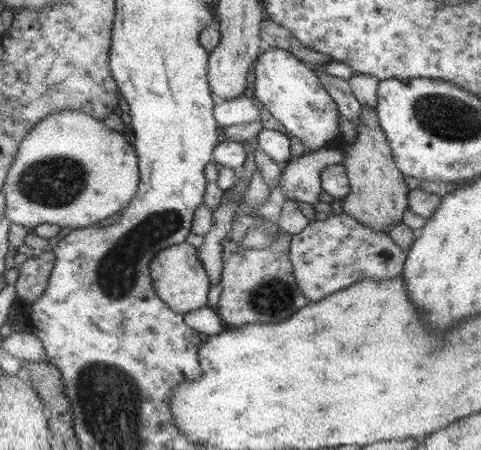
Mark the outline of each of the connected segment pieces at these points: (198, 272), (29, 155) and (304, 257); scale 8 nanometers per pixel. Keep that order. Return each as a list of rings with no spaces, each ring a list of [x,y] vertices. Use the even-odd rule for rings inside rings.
[[[185,240],[160,249],[149,264],[150,279],[157,295],[173,310],[181,315],[186,312],[207,306],[211,283],[207,272],[199,259],[197,249]]]
[[[63,110],[49,114],[28,134],[7,175],[3,193],[6,195],[6,214],[14,224],[33,230],[38,224],[57,224],[61,228],[90,227],[123,209],[136,194],[139,166],[136,150],[120,132],[108,128],[84,112]]]
[[[344,212],[310,222],[302,232],[293,235],[290,247],[296,284],[310,302],[322,300],[362,281],[400,277],[407,253],[386,231],[365,226]]]

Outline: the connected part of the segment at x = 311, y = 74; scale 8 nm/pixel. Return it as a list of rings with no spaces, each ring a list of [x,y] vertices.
[[[269,48],[259,55],[254,68],[254,96],[273,114],[274,118],[286,127],[287,132],[296,136],[306,150],[317,151],[334,147],[339,141],[344,144],[343,136],[338,130],[337,104],[331,99],[312,67],[306,66],[292,53],[280,48]]]

